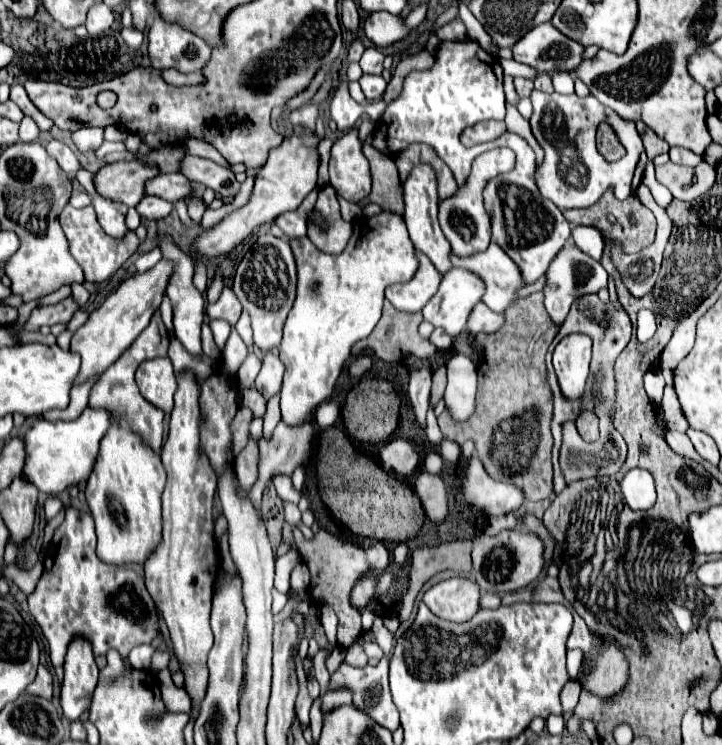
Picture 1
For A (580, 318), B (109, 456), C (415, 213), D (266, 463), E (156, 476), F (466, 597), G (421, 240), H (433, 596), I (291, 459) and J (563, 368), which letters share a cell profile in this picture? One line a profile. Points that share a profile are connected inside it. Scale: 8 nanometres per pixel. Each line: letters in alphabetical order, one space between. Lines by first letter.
A
B E
C G
D I
F H
J

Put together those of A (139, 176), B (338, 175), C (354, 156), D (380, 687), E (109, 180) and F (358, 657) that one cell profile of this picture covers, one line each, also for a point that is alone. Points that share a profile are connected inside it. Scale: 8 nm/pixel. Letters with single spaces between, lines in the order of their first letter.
A E
B C
D
F

